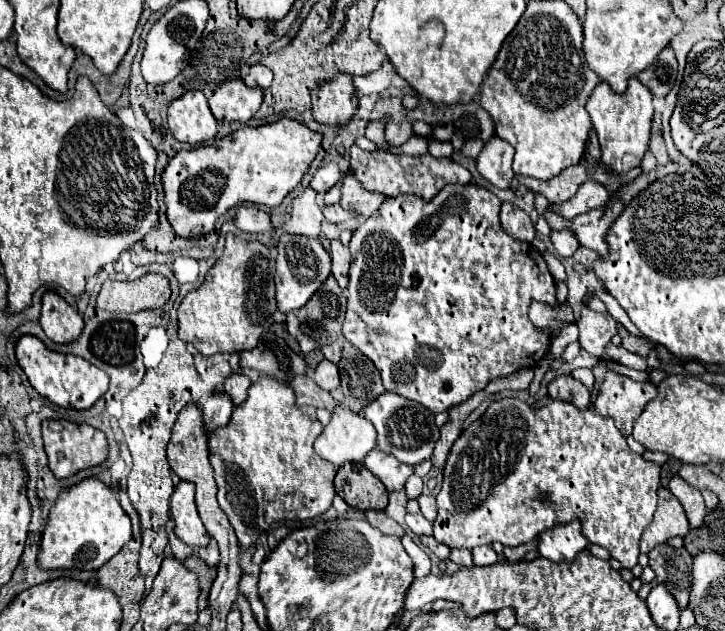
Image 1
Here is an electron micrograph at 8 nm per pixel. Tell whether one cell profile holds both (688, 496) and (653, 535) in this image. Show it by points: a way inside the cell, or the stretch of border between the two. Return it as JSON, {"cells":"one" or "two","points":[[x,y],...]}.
{"cells":"two","points":[[668,487],[669,490],[678,498],[678,501],[683,505],[683,508],[685,509],[685,514],[687,515],[689,521],[690,529]]}

